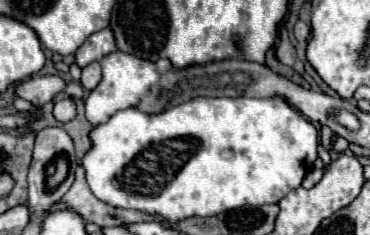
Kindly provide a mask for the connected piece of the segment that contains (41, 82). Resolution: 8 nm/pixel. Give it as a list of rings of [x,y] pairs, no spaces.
[[[43,75],[43,77],[33,77],[17,85],[17,95],[31,101],[33,105],[43,105],[53,101],[63,89],[65,81],[59,75]]]

